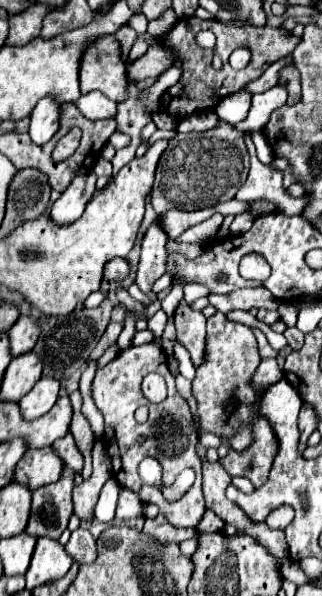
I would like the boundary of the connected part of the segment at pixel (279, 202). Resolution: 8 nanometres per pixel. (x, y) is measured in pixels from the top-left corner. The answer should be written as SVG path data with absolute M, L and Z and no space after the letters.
M244 131L244 137L246 137L246 147L248 147L250 159L252 159L252 167L250 167L250 177L246 179L244 187L236 193L236 199L238 201L266 199L266 201L272 201L276 205L276 209L284 215L300 215L306 201L286 195L284 187L280 185L280 183L283 183L283 172L268 167L268 165L262 165L256 159L256 151L254 151L250 131Z

